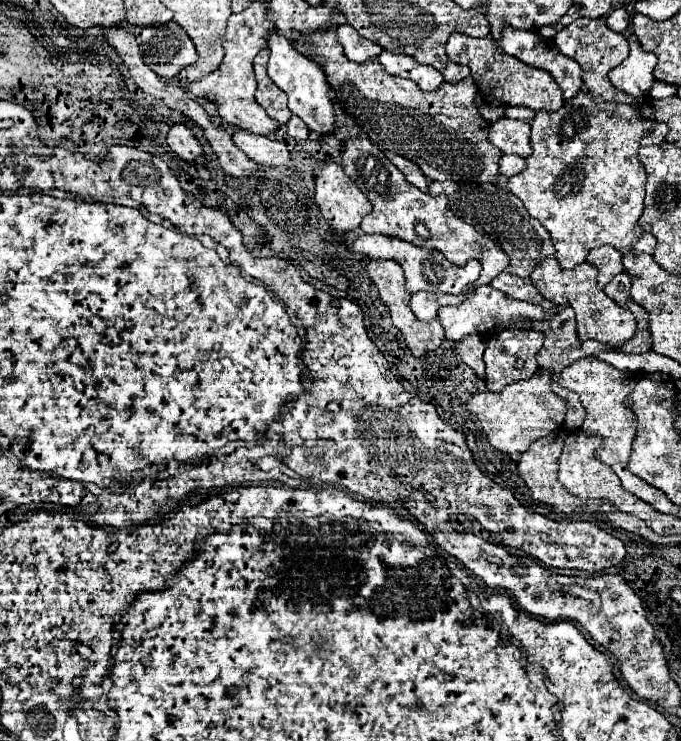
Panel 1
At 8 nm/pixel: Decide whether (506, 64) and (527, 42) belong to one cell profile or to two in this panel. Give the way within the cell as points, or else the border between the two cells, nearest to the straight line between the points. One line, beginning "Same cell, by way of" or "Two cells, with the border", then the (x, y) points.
Two cells, with the border (498, 42), (498, 45), (508, 55), (517, 57), (526, 65), (548, 71), (554, 78), (554, 81), (560, 86), (565, 102)

